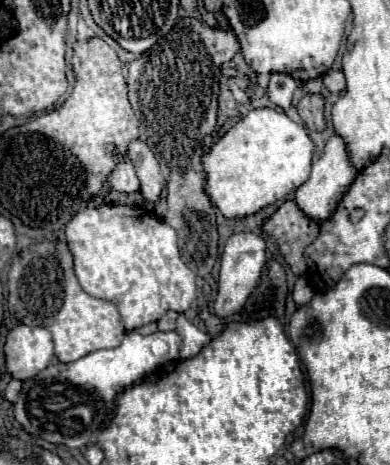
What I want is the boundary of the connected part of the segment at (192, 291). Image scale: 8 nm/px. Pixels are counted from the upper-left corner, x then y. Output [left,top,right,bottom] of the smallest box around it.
[66,204,196,330]

